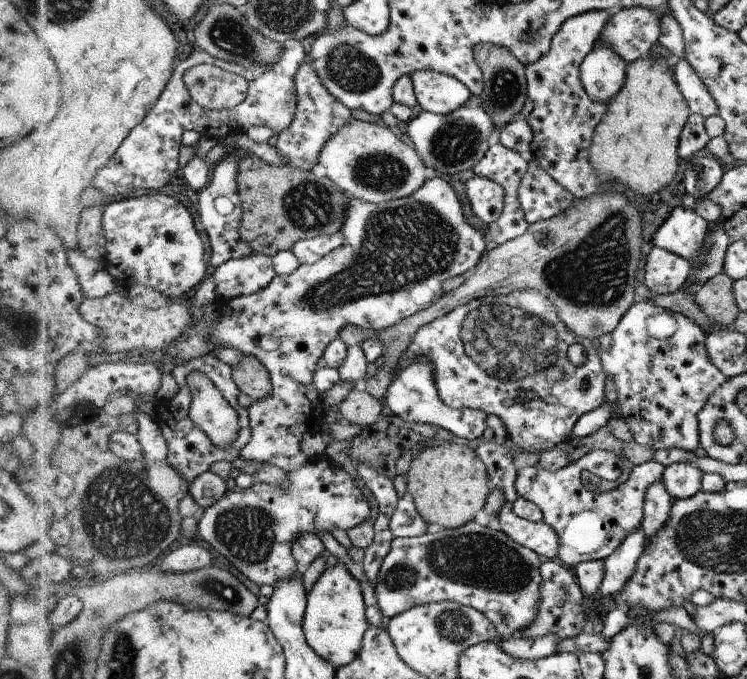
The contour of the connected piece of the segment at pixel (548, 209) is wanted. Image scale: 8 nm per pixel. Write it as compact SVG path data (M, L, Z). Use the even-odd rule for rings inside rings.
M530 162L519 190L521 206L529 224L545 221L574 206L575 197L538 162Z

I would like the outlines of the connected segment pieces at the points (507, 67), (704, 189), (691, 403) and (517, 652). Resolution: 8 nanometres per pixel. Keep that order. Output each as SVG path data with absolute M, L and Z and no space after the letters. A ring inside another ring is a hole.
M480 42L473 45L476 63L481 67L485 77L485 90L481 94L485 100L485 110L495 119L498 129L518 118L525 102L528 100L528 79L525 75L525 64L507 47L492 43Z
M696 154L689 158L684 171L685 192L696 196L706 197L714 190L723 177L724 170L719 160L710 154Z
M638 302L634 303L634 306L625 314L625 317L622 318L617 328L613 330L611 345L610 350L601 352L601 356L604 359L606 370L610 372L610 380L616 386L618 408L620 408L622 417L627 423L630 432L632 432L633 440L638 444L650 446L654 451L669 448L679 448L687 451L696 450L701 442L700 412L708 404L709 398L713 396L713 393L729 380L729 376L710 358L705 332L700 329L698 324L688 319L688 317L683 316L681 313L675 313L660 306L655 306L650 302Z
M515 635L501 643L512 658L538 660L556 653L560 640L558 636L545 636L532 640L532 638L520 638Z

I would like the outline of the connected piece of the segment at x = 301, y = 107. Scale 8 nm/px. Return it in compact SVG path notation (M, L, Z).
M303 62L301 68L297 72L297 116L294 117L293 124L286 129L284 134L279 135L277 140L278 150L282 150L282 154L286 154L286 162L288 165L300 168L302 170L311 171L320 161L322 149L328 144L329 140L352 119L350 108L341 103L337 98L330 94L329 89L322 82L321 76L312 70L312 65Z

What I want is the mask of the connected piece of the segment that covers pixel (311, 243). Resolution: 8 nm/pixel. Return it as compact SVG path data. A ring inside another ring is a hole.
M340 231L330 236L320 235L314 238L302 238L289 249L300 264L314 264L317 260L332 253L334 249L345 244L345 235Z

